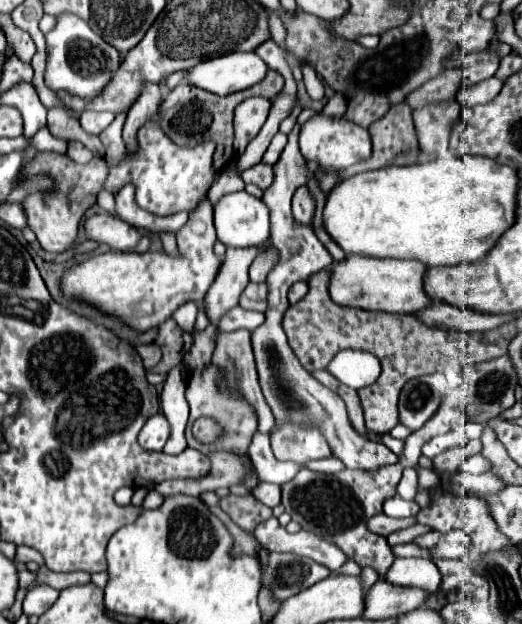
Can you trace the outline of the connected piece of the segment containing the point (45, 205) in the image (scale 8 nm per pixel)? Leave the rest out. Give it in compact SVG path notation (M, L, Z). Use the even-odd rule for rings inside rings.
M40 152L32 166L24 166L22 178L40 174L40 172L50 174L54 178L54 182L56 182L54 194L52 196L32 194L22 202L22 206L28 214L28 226L34 230L40 246L46 252L64 254L64 252L76 248L76 244L78 244L82 206L92 206L96 202L96 194L102 190L102 184L106 178L106 164L102 158L94 158L90 164L82 166L82 164L72 162L68 156L54 154L54 152Z

